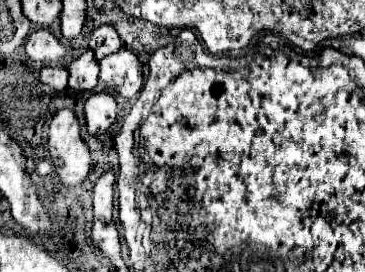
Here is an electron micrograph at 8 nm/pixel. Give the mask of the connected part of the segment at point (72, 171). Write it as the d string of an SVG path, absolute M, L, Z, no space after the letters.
M64 108L54 114L50 122L48 146L62 186L80 186L90 170L90 152L86 142L80 138L80 126L72 110Z

